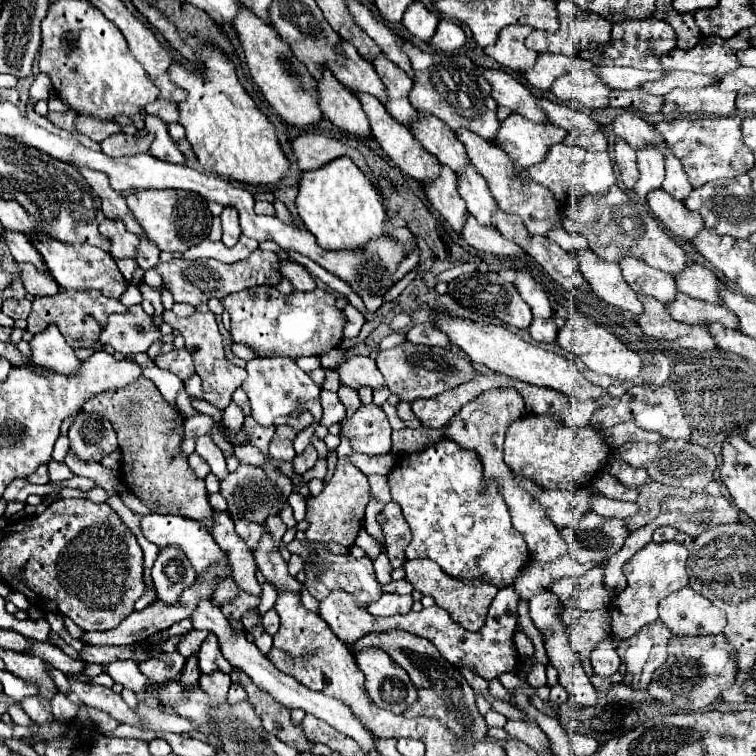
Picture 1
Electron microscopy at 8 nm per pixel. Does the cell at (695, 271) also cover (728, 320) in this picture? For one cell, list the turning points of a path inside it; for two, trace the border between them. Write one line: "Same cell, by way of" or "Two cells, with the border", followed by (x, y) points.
Two cells, with the border (678, 291), (682, 291), (683, 293), (686, 293), (687, 295), (694, 297), (695, 299), (702, 299), (703, 301), (709, 303), (720, 304)

